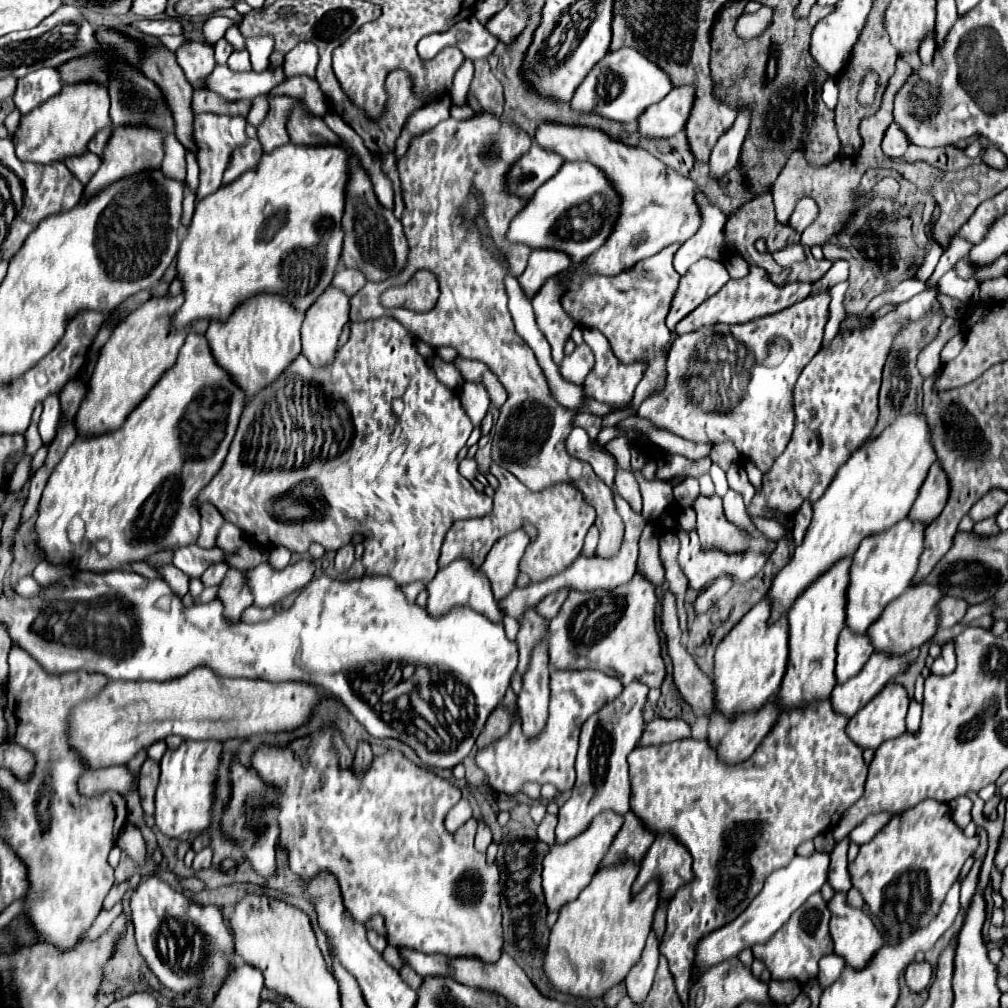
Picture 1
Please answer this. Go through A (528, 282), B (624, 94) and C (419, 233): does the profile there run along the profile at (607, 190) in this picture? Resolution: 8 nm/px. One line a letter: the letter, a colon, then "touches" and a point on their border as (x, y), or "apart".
A: touches (556, 250)
B: apart
C: touches (509, 226)

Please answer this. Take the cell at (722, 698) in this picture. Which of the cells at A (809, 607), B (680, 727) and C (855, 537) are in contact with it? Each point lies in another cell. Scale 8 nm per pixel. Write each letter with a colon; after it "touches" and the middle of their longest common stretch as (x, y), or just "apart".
A: touches (788, 655)
B: apart
C: touches (771, 610)

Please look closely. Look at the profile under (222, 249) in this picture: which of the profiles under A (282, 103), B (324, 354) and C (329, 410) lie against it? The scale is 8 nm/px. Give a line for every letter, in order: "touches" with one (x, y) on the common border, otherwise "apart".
A: touches (276, 146)
B: touches (317, 298)
C: apart

